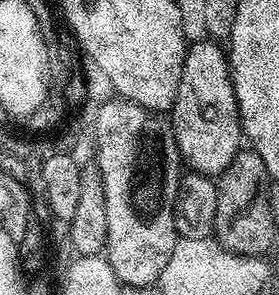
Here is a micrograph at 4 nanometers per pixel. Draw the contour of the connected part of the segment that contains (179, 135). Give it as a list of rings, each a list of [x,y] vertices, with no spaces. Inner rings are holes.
[[[203,39],[197,44],[187,45],[182,78],[178,82],[178,94],[170,113],[170,127],[180,148],[181,161],[193,172],[219,178],[242,151],[240,107],[232,85],[227,51],[217,41]]]

